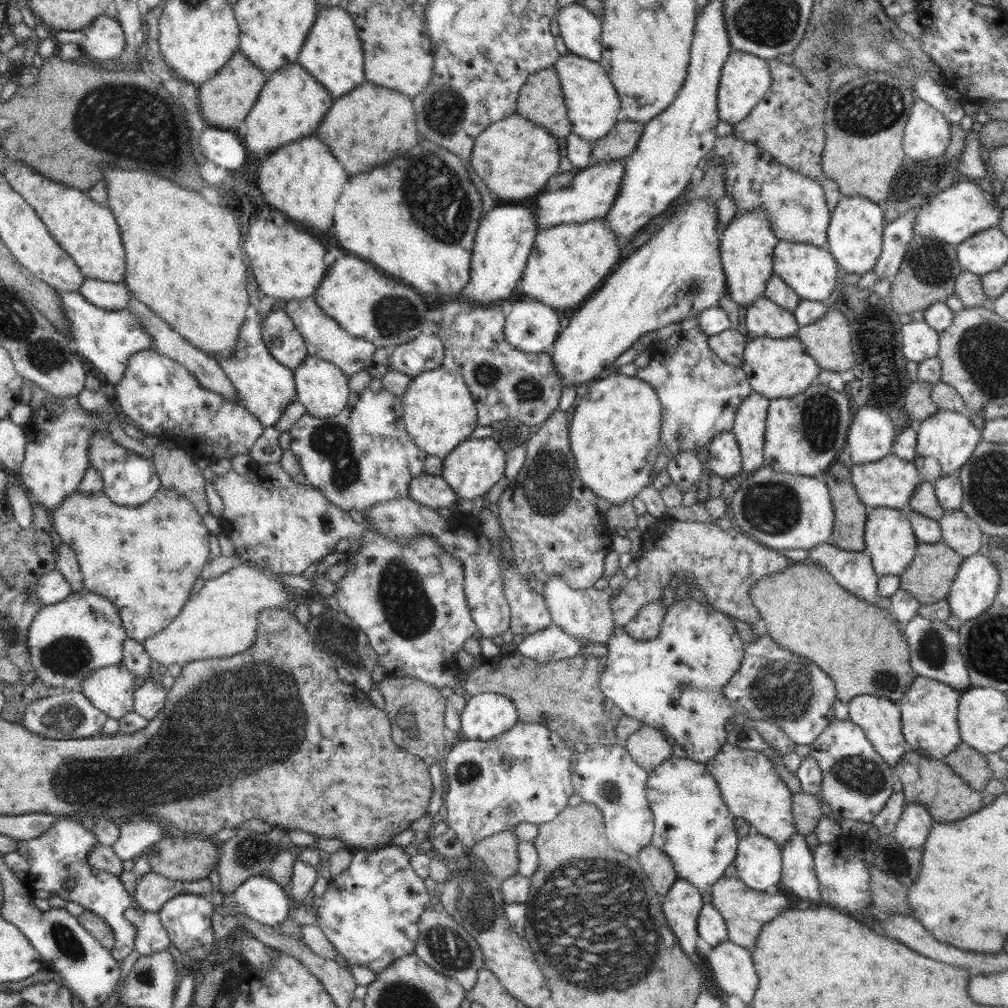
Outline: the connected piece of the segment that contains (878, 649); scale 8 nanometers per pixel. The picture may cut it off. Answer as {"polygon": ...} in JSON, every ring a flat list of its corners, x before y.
{"polygon":[[793,563,778,574,764,576,752,586,750,599,766,624,767,636,780,648,790,650,798,656,808,658,834,682,836,696,848,703,858,695,885,696,899,706,900,699,915,679,909,663,909,649,902,626,898,625,892,613,870,605,839,586,822,567,810,563]]}

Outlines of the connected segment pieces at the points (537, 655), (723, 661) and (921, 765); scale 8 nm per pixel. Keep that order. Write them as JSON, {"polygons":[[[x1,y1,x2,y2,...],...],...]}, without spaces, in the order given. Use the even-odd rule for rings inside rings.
{"polygons":[[[552,623,544,630,526,636,518,644,517,653,536,662,544,663,552,660,564,660,580,654,586,647,584,643,568,634]],[[687,595,673,602,663,618,659,635,652,641,634,641,623,626,615,625,608,643,607,662,600,675,599,687,620,711,644,725,661,730,670,741,680,744,686,756,693,761,707,764,726,742,726,724,754,728,779,754,790,754,797,744,776,724,767,720,754,720,735,712,724,696,723,688,738,672,744,658,744,643,728,615,716,611,708,604,700,604]],[[910,750,902,756,893,770,895,778,902,782,906,802,921,802,930,813,934,823,960,820,974,814,984,806,982,798,986,792,970,787,942,759,930,758,915,750]]]}

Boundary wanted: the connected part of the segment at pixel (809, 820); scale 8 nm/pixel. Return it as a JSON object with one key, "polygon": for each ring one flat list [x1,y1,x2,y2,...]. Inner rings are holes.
{"polygon":[[804,791,792,795,792,812,797,832,805,836,814,832,818,821,827,816,819,796]]}

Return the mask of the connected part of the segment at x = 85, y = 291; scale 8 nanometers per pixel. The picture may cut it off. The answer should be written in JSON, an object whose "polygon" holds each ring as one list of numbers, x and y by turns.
{"polygon":[[85,278,78,292,90,304,104,308,104,310,119,311,126,309,131,302,129,290,120,283]]}

